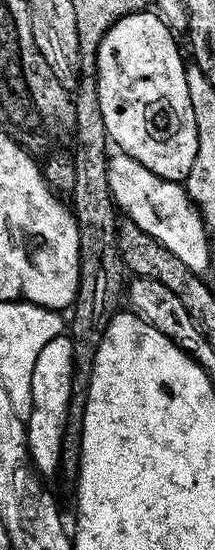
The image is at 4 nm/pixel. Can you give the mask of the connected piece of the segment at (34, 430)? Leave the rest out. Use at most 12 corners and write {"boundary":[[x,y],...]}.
{"boundary":[[72,337],[50,338],[34,364],[28,455],[57,475],[70,406]]}

